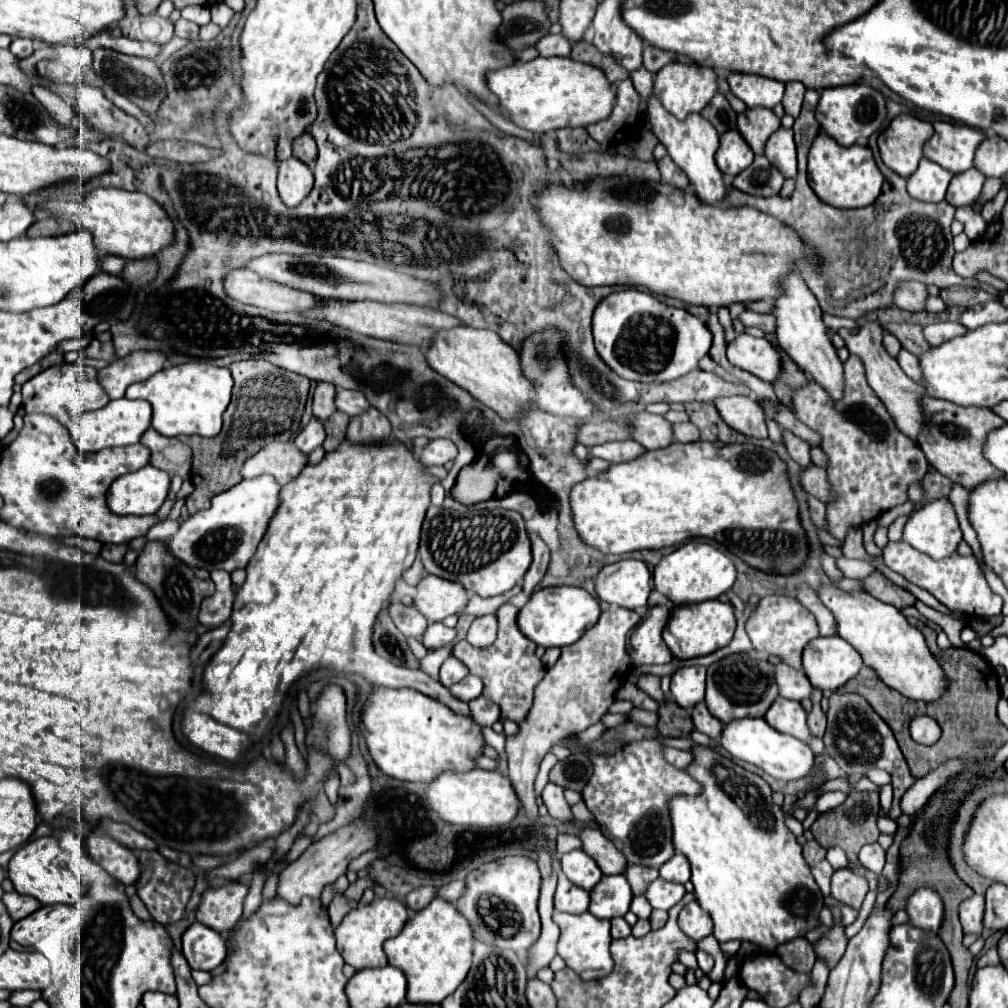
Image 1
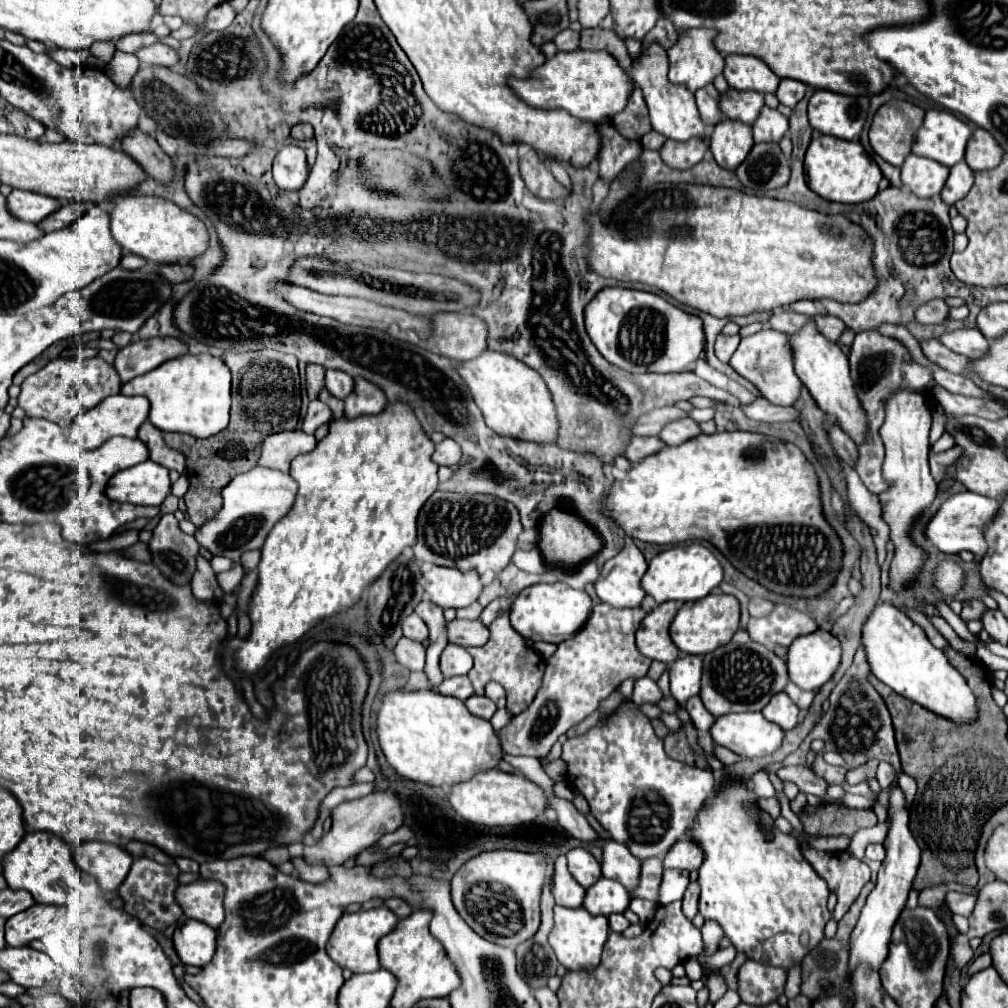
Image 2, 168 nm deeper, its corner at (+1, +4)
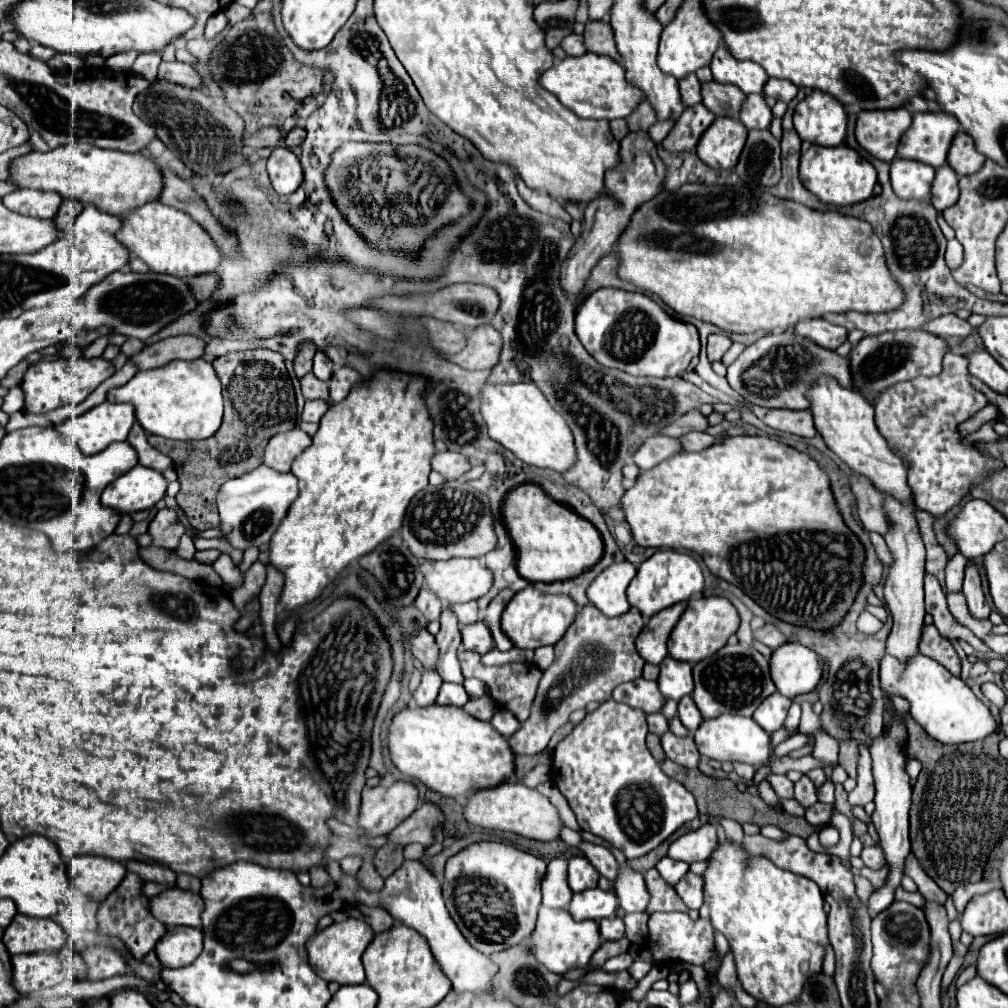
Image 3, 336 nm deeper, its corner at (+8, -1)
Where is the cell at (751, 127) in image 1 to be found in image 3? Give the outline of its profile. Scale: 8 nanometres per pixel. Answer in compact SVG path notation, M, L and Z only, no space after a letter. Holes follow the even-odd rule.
M717 80L701 82L701 94L703 94L703 104L715 116L729 116L729 118L737 118L739 104L743 104L745 100L745 94L739 92L739 88L731 84L721 84Z

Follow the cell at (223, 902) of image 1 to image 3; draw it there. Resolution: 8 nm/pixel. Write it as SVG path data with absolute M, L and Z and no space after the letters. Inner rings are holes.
M167 888L157 896L149 898L149 912L153 918L163 922L165 926L193 926L201 928L201 910L203 900L199 894Z

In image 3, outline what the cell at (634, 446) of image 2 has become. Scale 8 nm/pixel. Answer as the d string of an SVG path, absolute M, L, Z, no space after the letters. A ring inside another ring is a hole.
M651 436L635 452L633 462L641 470L651 470L657 464L661 464L663 460L667 460L667 458L679 454L679 452L683 452L683 446L681 446L679 438L671 438L671 436Z

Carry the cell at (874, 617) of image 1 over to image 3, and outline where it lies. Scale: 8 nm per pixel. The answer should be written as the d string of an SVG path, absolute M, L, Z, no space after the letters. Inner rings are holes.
M919 654L915 658L911 658L911 662L907 664L899 664L899 660L895 660L893 656L883 658L881 662L881 688L889 694L899 694L903 698L909 700L911 704L911 716L913 720L937 742L941 744L961 744L961 742L975 742L975 740L983 740L991 734L995 734L999 730L995 718L991 716L989 708L971 692L971 688L957 676L951 676L951 672L947 668L943 668L939 662Z

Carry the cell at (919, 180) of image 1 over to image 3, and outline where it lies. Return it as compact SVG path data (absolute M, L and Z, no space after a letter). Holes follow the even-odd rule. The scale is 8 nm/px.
M895 158L891 162L891 184L899 198L921 200L931 194L935 168L917 160Z

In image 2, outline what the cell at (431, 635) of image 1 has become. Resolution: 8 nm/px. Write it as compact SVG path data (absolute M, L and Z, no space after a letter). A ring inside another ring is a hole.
M454 619L446 623L446 635L450 643L462 645L462 647L478 647L484 645L488 639L488 629L482 627L480 621L464 621L464 619Z

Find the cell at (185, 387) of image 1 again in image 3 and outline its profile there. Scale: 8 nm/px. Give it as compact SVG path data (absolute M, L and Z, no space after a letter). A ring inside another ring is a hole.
M205 358L171 362L153 370L139 370L125 386L107 392L109 402L127 402L135 408L137 422L149 434L173 440L203 440L219 430L223 418L221 382Z

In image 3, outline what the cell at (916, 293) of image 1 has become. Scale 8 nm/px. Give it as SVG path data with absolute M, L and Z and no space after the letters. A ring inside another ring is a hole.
M955 314L941 316L939 320L933 320L933 322L925 324L923 330L931 332L931 334L937 334L937 336L943 336L943 338L947 338L947 336L961 336L961 338L965 338L965 336L977 332L977 328L973 328L967 320L957 318Z

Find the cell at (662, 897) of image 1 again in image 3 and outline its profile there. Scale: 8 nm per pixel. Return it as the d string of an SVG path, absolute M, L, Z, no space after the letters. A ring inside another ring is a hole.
M665 856L665 858L659 860L657 870L659 870L659 874L661 874L669 884L675 884L679 878L683 878L683 874L687 874L689 864L683 862L683 860L673 860L673 858Z

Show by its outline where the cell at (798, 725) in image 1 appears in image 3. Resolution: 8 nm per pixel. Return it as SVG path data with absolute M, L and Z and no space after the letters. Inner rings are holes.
M779 692L771 694L769 698L765 698L759 708L753 714L753 720L765 730L765 732L775 732L783 726L783 720L787 716L787 710L791 706L791 700L781 696Z

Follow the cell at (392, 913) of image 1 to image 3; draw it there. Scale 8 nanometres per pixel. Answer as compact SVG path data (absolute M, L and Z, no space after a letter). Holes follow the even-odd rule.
M343 920L327 926L325 930L317 932L307 942L307 958L311 968L325 980L325 982L337 982L337 984L363 984L365 972L361 964L361 954L365 952L367 944L373 940L369 924L363 924L363 920Z

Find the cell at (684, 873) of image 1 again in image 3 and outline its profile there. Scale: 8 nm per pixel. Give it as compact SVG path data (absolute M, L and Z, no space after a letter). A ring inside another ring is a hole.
M707 822L701 828L677 838L669 846L669 856L693 864L699 860L707 860L717 846L719 846L719 826L715 822Z

